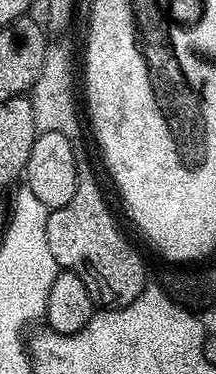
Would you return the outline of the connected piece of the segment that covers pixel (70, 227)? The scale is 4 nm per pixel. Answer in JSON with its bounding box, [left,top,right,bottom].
[47,149,148,309]

